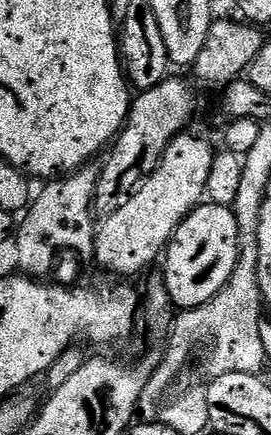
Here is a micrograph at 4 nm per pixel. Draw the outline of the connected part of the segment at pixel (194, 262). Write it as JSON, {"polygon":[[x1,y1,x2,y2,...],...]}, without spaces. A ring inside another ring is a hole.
{"polygon":[[209,202,195,206,194,211,178,225,178,231,164,251,166,291,179,311,208,304,208,300,216,297,228,284,238,263,238,220,233,209,229,205,217,206]]}

